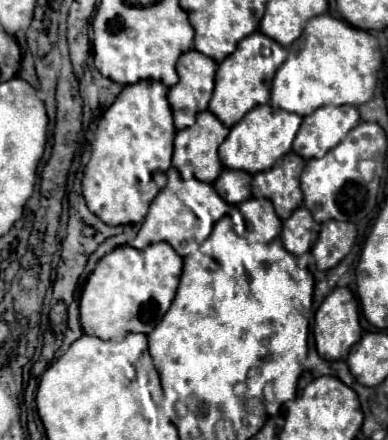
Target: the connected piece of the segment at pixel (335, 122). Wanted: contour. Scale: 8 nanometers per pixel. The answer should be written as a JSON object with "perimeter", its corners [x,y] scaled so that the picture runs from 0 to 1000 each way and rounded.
{"perimeter":[[[832,241],[786,264],[755,318],[755,341],[796,364],[838,355],[889,305],[925,282],[915,241]]]}

